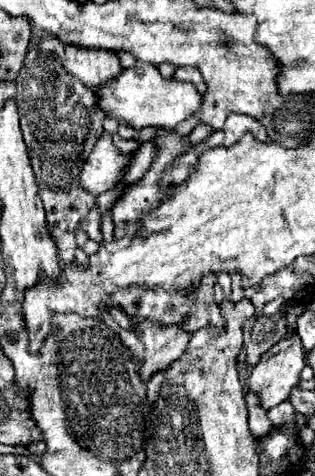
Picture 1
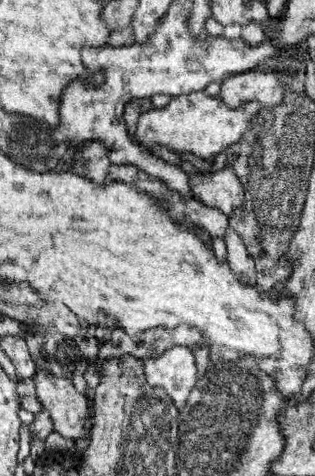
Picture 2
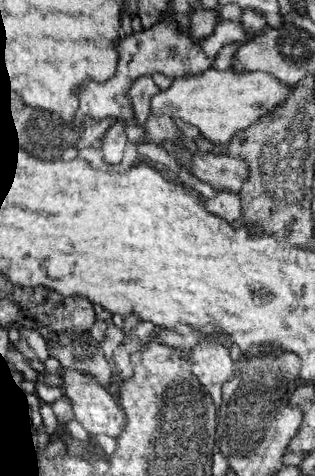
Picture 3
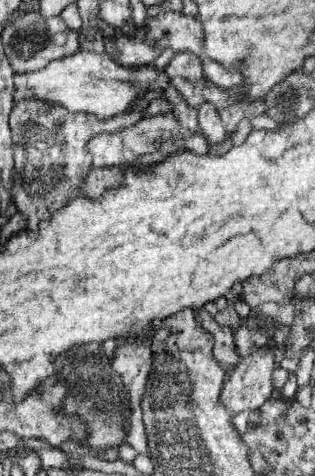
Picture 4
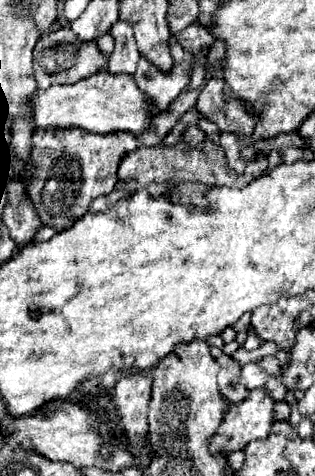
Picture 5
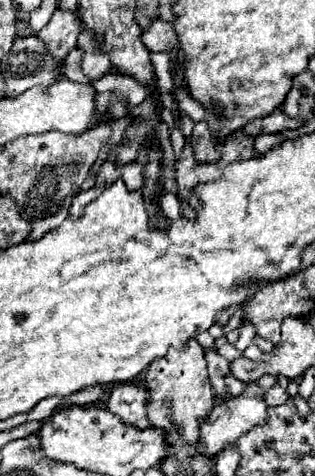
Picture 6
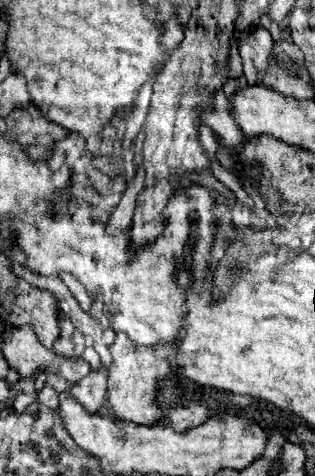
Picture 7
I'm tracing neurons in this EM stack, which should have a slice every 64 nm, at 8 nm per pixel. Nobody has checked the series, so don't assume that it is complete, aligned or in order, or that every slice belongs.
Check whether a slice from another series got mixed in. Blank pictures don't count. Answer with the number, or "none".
none

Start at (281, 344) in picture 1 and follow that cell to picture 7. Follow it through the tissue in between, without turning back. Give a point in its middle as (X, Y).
(232, 443)

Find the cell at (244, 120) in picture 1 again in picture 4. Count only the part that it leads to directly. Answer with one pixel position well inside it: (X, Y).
(210, 121)

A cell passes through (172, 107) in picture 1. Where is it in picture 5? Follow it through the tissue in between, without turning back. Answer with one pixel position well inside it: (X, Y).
(102, 104)

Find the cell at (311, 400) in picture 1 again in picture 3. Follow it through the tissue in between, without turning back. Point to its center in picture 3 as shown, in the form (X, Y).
(63, 411)

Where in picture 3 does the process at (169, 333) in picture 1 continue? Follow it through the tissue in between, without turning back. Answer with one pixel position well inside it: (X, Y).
(213, 367)

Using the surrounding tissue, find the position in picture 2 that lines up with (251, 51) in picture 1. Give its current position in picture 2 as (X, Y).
(78, 75)

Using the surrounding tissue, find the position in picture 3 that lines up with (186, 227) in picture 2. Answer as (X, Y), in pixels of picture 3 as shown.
(203, 214)

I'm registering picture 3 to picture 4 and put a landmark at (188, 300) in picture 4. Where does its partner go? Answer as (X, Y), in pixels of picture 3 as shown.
(155, 321)

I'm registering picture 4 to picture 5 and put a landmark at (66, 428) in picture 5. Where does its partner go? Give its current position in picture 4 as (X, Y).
(65, 411)

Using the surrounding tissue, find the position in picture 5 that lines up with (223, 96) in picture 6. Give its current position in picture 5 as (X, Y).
(250, 106)

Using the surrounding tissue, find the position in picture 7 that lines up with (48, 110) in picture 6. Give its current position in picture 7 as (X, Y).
(266, 111)

